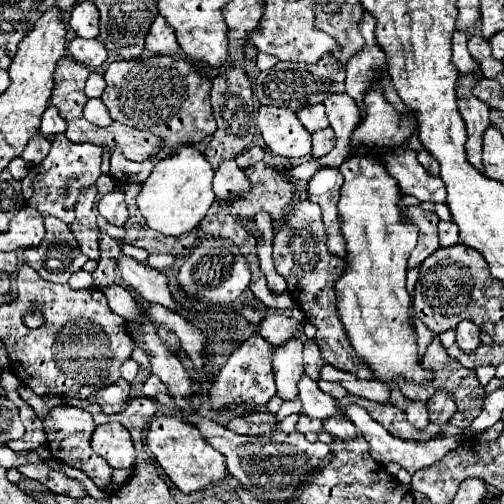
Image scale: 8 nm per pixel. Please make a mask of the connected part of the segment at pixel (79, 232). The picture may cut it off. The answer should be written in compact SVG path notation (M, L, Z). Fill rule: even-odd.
M90 186L76 202L76 220L70 224L74 238L80 244L80 250L92 258L92 260L100 260L100 246L98 246L98 236L100 230L96 226L96 214L92 210L94 206L94 196L96 196L96 186Z

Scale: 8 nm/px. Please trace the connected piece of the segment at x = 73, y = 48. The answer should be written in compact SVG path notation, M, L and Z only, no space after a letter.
M78 36L68 42L68 52L76 62L84 64L86 68L98 68L108 58L106 48L98 40L84 40Z

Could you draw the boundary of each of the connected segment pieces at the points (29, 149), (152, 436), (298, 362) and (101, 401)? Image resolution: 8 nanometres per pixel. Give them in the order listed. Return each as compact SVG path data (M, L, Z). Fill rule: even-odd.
M36 132L36 136L32 136L30 144L24 148L22 158L28 164L40 164L44 156L48 156L48 152L50 152L50 140L42 132Z
M154 416L150 422L150 430L146 436L146 444L156 456L158 464L166 472L166 476L178 486L180 492L190 496L192 492L206 490L218 482L226 480L226 460L220 452L216 452L198 432L198 428L178 416Z
M300 338L290 340L284 346L278 346L274 352L274 374L276 374L276 396L282 400L298 398L298 382L304 376L302 368L302 342Z
M110 384L108 388L102 388L100 392L96 392L90 400L96 402L104 414L118 414L128 406L128 398L126 398L128 388L120 386L120 384Z

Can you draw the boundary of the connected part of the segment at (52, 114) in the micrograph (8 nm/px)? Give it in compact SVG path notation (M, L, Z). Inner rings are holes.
M48 106L44 116L42 116L42 124L40 124L40 130L44 134L58 134L58 132L66 132L66 122L64 118L60 118L60 114L56 112L56 108Z

